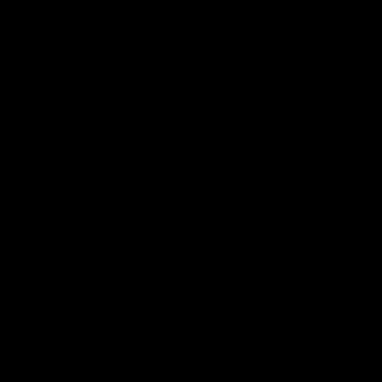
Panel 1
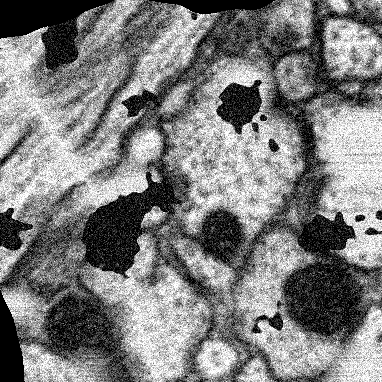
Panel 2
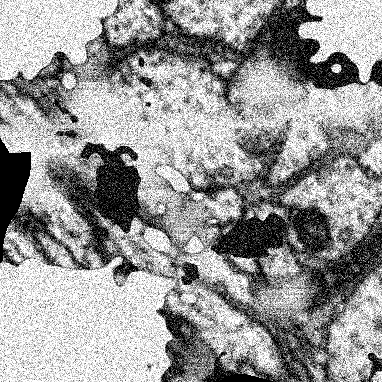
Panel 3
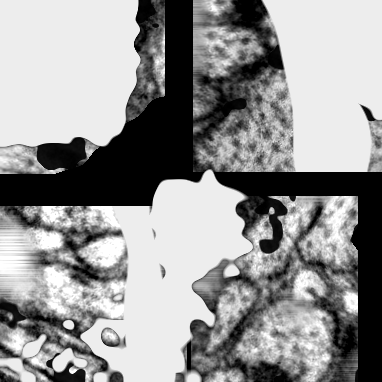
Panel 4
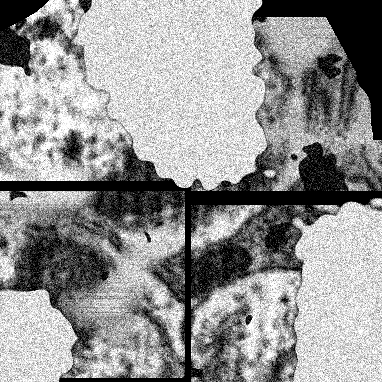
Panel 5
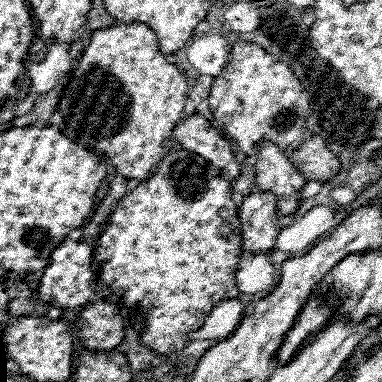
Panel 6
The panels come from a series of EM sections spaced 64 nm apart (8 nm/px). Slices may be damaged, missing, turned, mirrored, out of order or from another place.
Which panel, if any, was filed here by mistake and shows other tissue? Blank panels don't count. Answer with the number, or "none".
5

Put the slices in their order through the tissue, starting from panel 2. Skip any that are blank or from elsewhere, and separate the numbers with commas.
2, 6, 4, 3

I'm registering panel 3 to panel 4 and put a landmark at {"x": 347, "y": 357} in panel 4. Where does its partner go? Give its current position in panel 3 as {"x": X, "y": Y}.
{"x": 381, "y": 236}

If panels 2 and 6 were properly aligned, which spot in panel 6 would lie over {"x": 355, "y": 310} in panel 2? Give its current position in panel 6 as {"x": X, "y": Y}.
{"x": 66, "y": 90}

